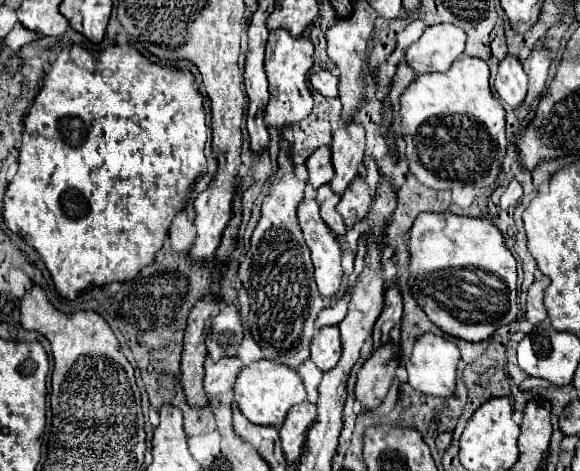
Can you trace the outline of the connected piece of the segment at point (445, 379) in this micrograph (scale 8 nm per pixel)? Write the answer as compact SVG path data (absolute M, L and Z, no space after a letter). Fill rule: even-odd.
M426 333L420 339L416 339L410 363L406 365L408 369L408 383L426 393L426 395L436 395L436 397L450 397L454 393L456 387L456 369L458 369L458 361L460 361L460 351L456 347L454 341L442 337L442 335L434 335L434 333Z

